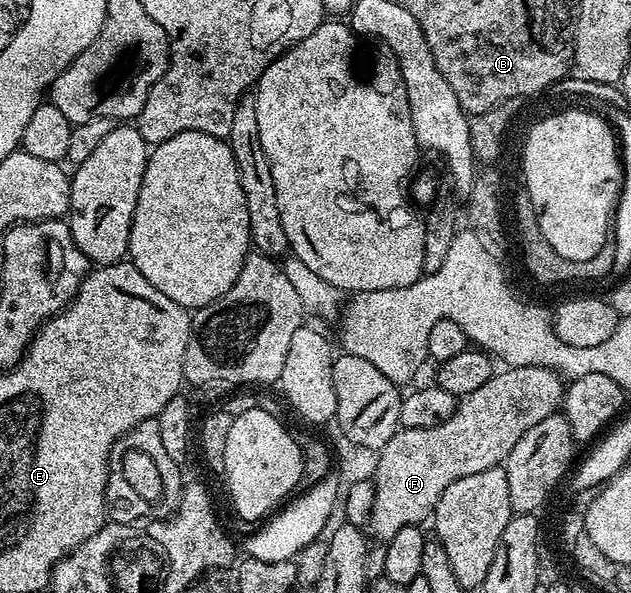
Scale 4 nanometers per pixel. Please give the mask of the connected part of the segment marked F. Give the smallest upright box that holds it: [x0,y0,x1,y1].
[369,367,564,542]

